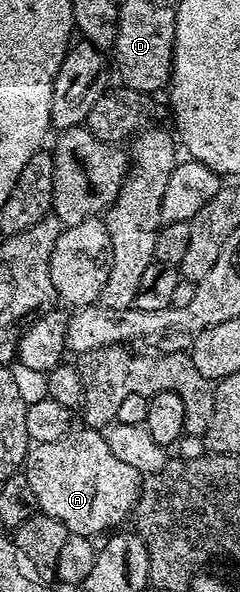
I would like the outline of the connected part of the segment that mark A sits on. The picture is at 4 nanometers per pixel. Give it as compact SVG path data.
M80 427L80 430L72 429L56 441L34 443L26 453L24 473L28 477L28 485L32 485L32 493L36 493L39 512L60 521L69 534L86 538L119 528L116 526L131 516L141 491L139 471L113 456L105 434L97 428Z

